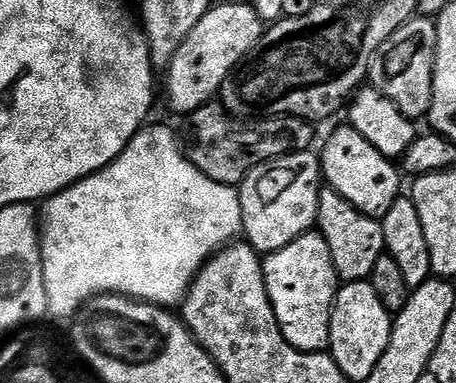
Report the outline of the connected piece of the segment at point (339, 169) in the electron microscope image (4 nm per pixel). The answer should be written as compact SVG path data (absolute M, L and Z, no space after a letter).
M350 126L339 128L327 140L327 145L321 151L321 176L326 187L334 189L345 198L361 214L382 218L389 214L389 206L399 199L401 189L399 189L399 176L401 172L395 168L392 161L373 142L368 142L366 138L361 138L357 130Z

